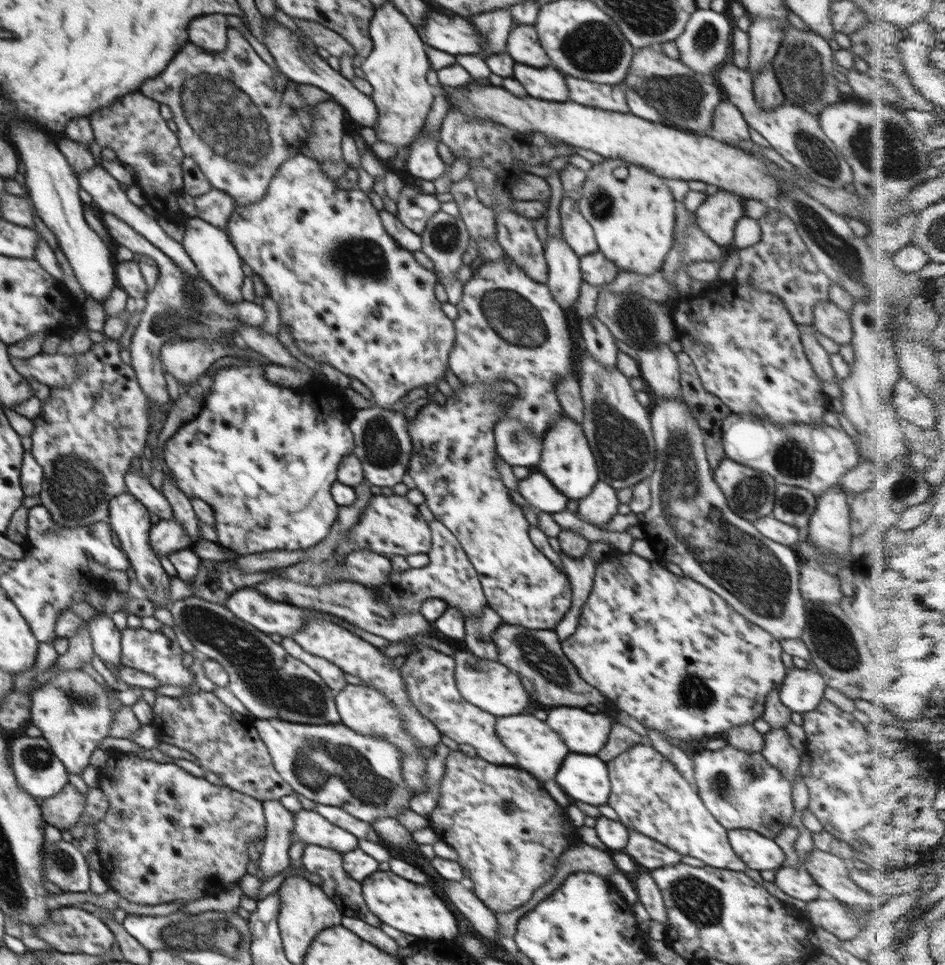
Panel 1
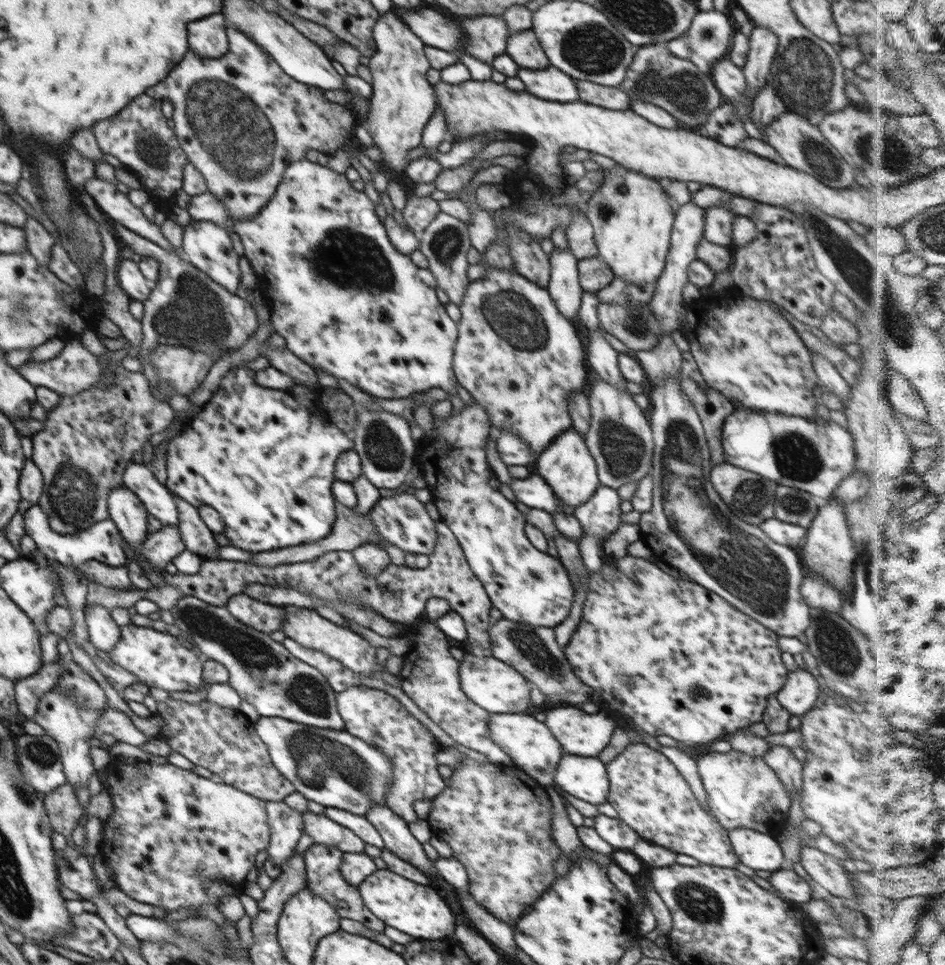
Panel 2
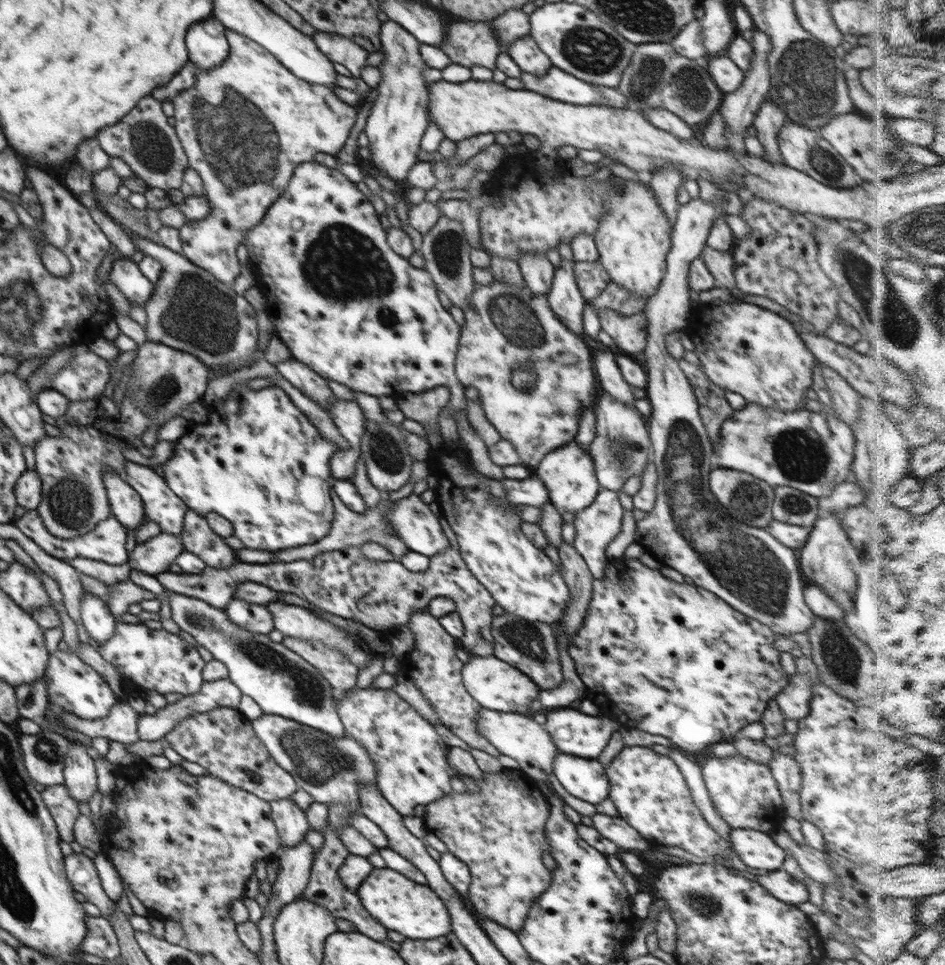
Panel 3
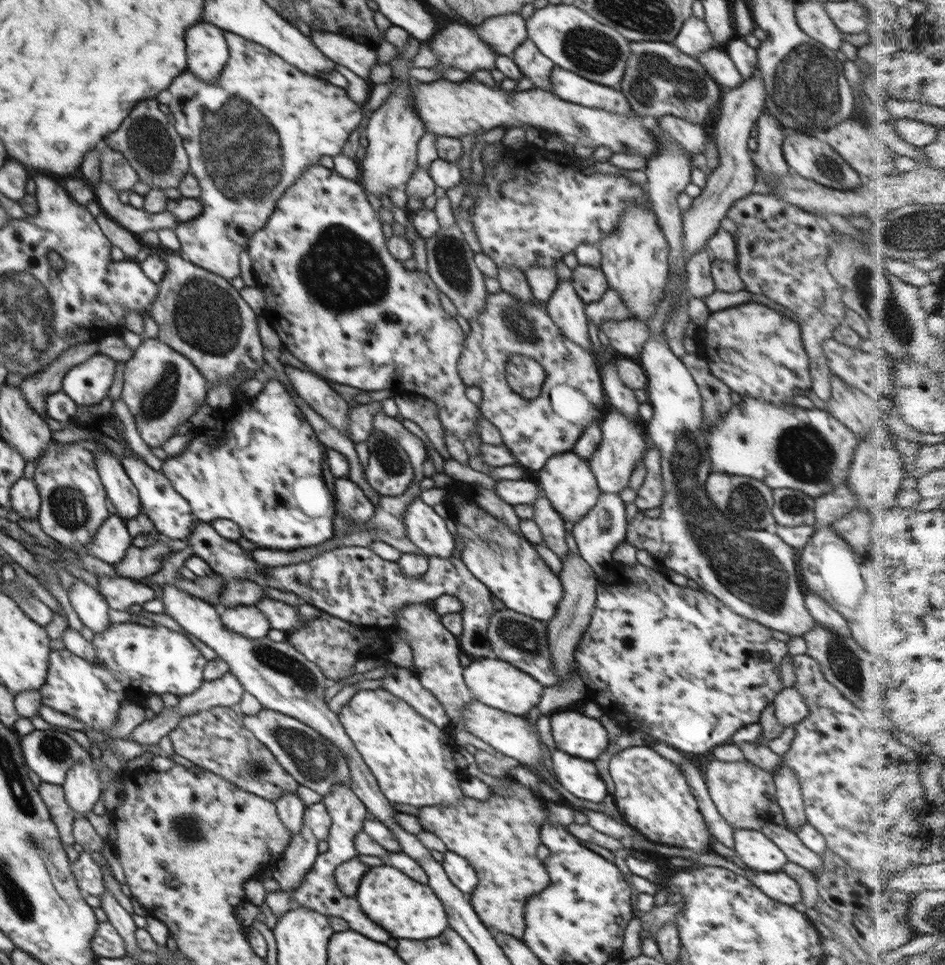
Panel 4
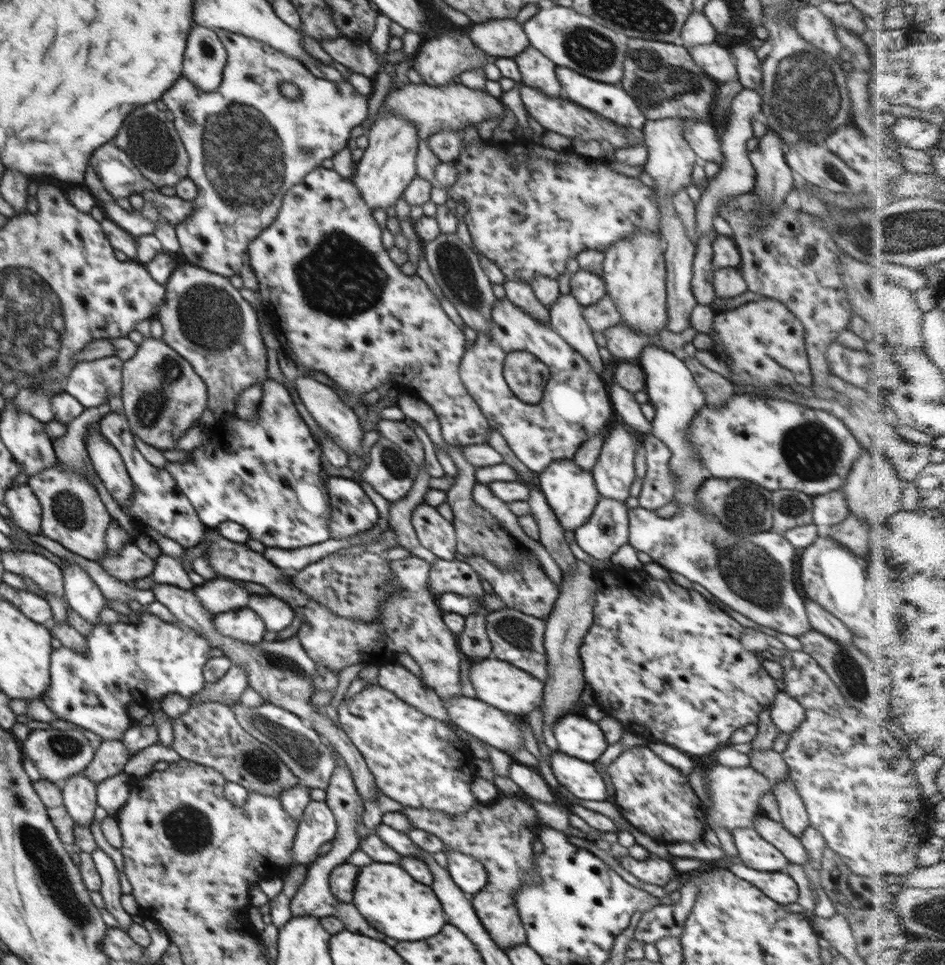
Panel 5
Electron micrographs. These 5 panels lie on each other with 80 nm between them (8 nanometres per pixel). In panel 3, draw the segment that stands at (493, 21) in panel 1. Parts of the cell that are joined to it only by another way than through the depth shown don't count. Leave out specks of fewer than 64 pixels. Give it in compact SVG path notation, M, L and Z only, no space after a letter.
M492 20L480 22L462 21L447 27L446 40L440 43L440 50L450 57L453 64L472 67L484 66L492 71L496 69L497 59L502 50L500 38L491 26Z

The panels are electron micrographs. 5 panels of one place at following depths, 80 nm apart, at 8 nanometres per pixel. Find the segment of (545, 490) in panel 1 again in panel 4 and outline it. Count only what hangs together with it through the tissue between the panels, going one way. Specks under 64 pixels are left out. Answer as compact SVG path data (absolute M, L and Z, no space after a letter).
M530 477L520 480L499 480L495 484L495 493L508 504L531 504L544 496L544 491Z

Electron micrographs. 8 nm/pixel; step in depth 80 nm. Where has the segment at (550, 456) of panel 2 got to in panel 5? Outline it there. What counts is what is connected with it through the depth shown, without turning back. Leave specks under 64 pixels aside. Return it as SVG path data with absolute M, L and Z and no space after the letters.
M573 458L552 462L540 472L538 478L540 480L539 489L546 497L548 509L556 515L556 519L562 524L564 531L575 532L578 527L588 522L588 519L592 517L601 496L591 473L580 468Z

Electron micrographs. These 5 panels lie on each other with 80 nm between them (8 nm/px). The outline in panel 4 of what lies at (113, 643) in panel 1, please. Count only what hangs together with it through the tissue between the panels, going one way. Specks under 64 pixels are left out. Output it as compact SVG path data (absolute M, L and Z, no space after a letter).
M76 579L67 596L83 626L90 628L94 634L103 632L112 623L108 618L108 603L99 590L90 584Z

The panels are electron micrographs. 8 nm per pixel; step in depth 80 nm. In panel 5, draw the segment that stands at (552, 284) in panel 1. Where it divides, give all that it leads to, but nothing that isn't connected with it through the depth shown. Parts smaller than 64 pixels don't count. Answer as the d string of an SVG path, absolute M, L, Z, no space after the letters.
M571 293L561 294L549 308L549 322L556 331L576 352L579 352L592 367L592 370L602 376L604 364L599 348L592 337L592 330L583 315L584 307Z

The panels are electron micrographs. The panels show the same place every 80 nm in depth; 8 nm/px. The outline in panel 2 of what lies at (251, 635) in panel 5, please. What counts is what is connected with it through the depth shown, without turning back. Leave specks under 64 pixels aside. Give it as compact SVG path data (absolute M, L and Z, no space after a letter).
M246 594L232 596L227 603L227 609L234 618L251 626L254 630L269 634L281 630L285 617L283 606L276 606L256 601Z

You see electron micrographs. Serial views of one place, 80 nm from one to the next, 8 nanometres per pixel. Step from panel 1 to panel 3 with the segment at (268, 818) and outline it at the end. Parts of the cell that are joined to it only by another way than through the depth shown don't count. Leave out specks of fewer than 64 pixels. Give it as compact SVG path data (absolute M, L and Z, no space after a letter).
M290 798L282 800L274 800L269 803L272 809L272 820L276 825L280 840L281 840L281 850L282 852L285 848L296 846L300 841L302 841L309 831L309 824L307 818L305 817L305 812L300 809L300 806L296 805Z

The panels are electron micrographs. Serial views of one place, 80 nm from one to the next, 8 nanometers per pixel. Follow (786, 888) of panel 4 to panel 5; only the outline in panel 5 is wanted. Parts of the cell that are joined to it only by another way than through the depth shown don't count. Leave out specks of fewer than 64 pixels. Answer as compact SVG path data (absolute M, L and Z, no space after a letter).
M735 861L736 864L730 866L729 871L738 878L745 880L759 888L768 898L782 905L792 904L798 900L798 887L796 882L787 872L762 872L748 868L744 863Z

